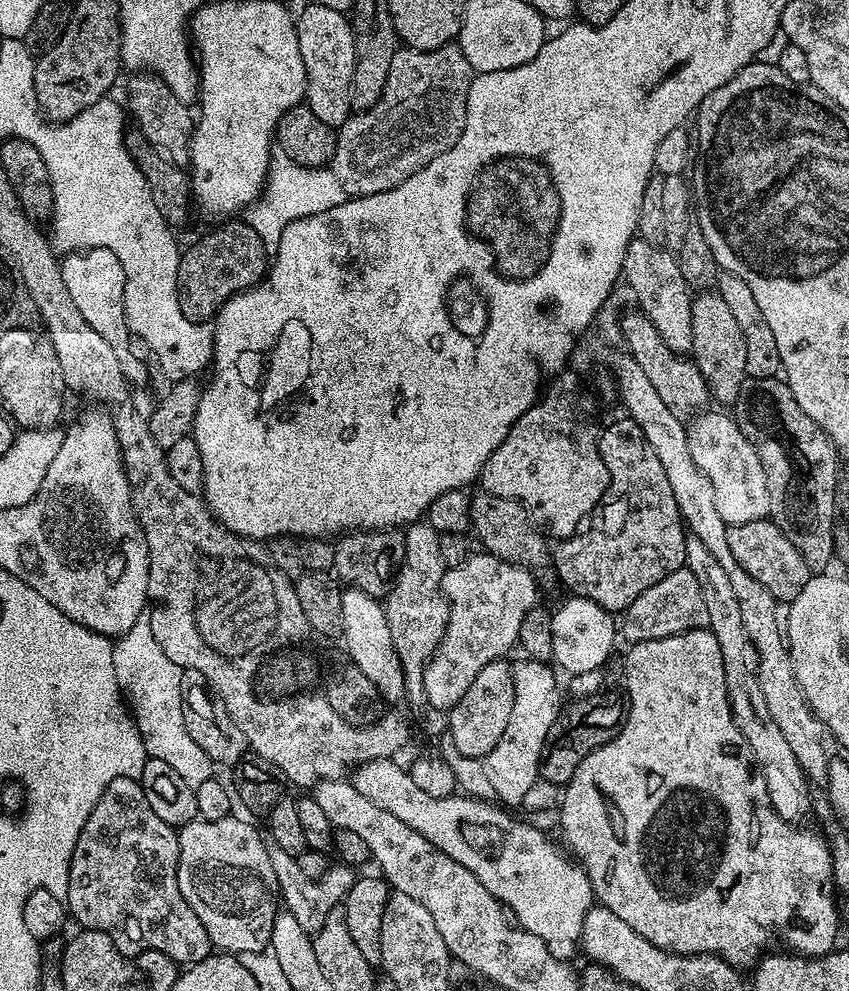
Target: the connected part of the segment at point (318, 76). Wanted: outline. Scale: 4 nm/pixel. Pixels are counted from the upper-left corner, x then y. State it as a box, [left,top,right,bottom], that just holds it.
[295,2,354,130]

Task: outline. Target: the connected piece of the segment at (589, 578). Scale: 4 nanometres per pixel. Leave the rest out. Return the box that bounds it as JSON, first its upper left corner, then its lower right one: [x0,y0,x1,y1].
[552,417,688,614]

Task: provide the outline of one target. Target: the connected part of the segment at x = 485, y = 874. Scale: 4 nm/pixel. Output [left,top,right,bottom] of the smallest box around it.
[350,758,594,961]

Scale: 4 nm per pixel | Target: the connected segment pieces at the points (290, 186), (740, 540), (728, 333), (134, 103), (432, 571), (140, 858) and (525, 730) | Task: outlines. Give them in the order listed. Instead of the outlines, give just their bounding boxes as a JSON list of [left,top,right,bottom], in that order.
[[247,150,345,254],[726,519,810,602],[691,290,749,405],[127,74,194,166],[382,522,448,693],[66,776,214,966],[482,658,562,806]]

